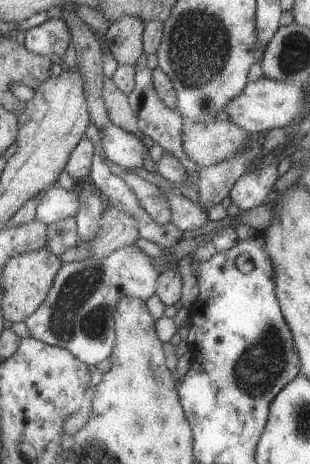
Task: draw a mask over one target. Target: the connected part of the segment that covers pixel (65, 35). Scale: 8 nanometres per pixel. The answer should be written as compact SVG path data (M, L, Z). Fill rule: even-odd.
M50 18L28 29L24 45L32 54L66 58L66 50L73 42L70 29L63 18Z

